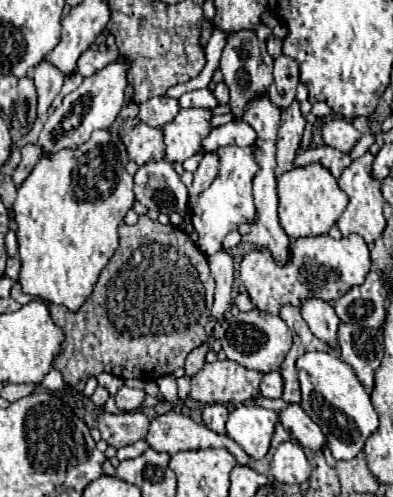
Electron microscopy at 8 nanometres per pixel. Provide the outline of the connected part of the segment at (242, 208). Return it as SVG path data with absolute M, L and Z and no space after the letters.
M226 146L218 150L220 156L220 172L216 180L210 184L210 188L202 190L192 202L190 202L190 216L192 224L198 232L198 248L202 246L202 252L206 256L216 254L222 248L222 240L228 232L238 230L240 224L254 220L254 198L252 198L252 178L258 172L258 164L252 156L254 146Z

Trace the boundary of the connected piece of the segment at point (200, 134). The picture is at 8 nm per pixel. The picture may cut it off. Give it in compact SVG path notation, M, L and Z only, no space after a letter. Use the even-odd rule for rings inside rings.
M182 108L178 116L162 128L168 162L182 164L200 150L202 138L212 130L210 116L212 112L204 108Z

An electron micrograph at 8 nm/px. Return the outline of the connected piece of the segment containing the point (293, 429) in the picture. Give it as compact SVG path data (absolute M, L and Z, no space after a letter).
M292 404L290 408L280 412L282 426L306 448L322 452L328 446L326 434L320 430L318 424L312 422L312 418L302 410L300 404Z

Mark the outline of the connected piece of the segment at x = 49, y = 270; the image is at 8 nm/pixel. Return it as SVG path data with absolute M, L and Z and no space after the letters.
M96 130L82 146L64 148L38 160L30 176L20 184L18 198L14 202L14 220L18 224L16 236L22 260L18 282L26 294L38 296L44 302L64 304L70 310L78 310L78 306L86 302L98 274L118 246L118 224L134 204L132 176L126 172L126 164L126 144L110 130Z

